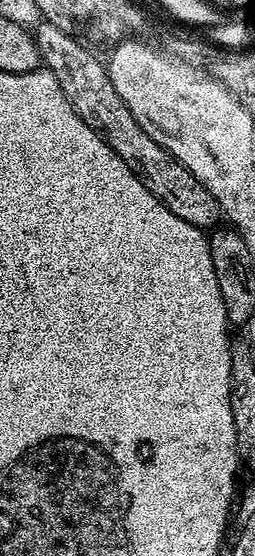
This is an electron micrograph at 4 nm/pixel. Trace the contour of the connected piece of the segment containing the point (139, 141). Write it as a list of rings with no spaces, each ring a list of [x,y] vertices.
[[[43,20],[34,27],[34,37],[40,49],[43,69],[49,70],[54,80],[58,80],[66,100],[70,100],[70,108],[74,108],[74,112],[78,112],[78,116],[82,116],[82,120],[90,124],[90,128],[103,136],[109,148],[124,161],[126,168],[130,168],[130,172],[134,172],[138,180],[142,180],[142,184],[146,184],[146,188],[150,188],[150,192],[154,192],[154,196],[162,200],[162,204],[166,204],[166,208],[170,208],[174,216],[178,216],[178,220],[186,220],[186,224],[201,228],[215,227],[222,215],[214,196],[175,156],[142,130],[131,115],[130,108],[118,96],[102,58],[100,60],[98,55],[91,54],[88,51],[91,49],[85,43],[62,32],[57,25]]]

